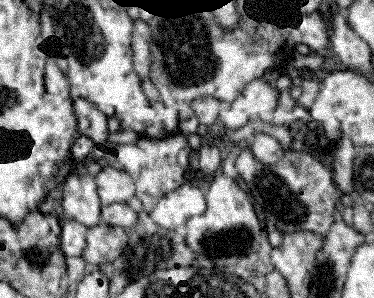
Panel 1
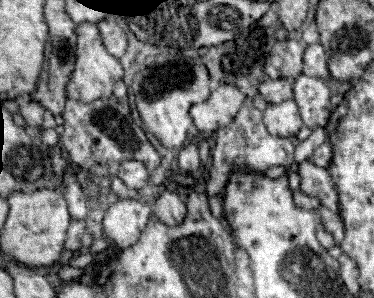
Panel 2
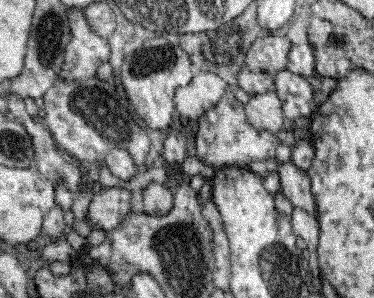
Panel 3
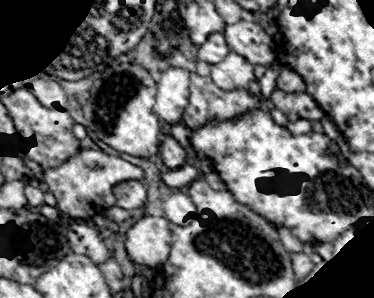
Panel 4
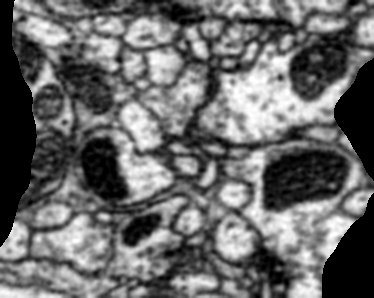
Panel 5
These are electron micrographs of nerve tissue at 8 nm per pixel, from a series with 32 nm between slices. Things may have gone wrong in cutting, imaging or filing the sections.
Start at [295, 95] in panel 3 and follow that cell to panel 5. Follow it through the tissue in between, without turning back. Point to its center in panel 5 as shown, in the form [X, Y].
[147, 31]

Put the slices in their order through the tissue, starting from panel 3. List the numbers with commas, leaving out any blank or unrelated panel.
3, 1, 2, 5, 4

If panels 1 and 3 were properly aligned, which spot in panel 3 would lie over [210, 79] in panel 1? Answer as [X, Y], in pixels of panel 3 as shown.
[155, 231]

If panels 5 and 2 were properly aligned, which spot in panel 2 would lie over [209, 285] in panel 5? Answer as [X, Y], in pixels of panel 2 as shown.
[74, 205]

